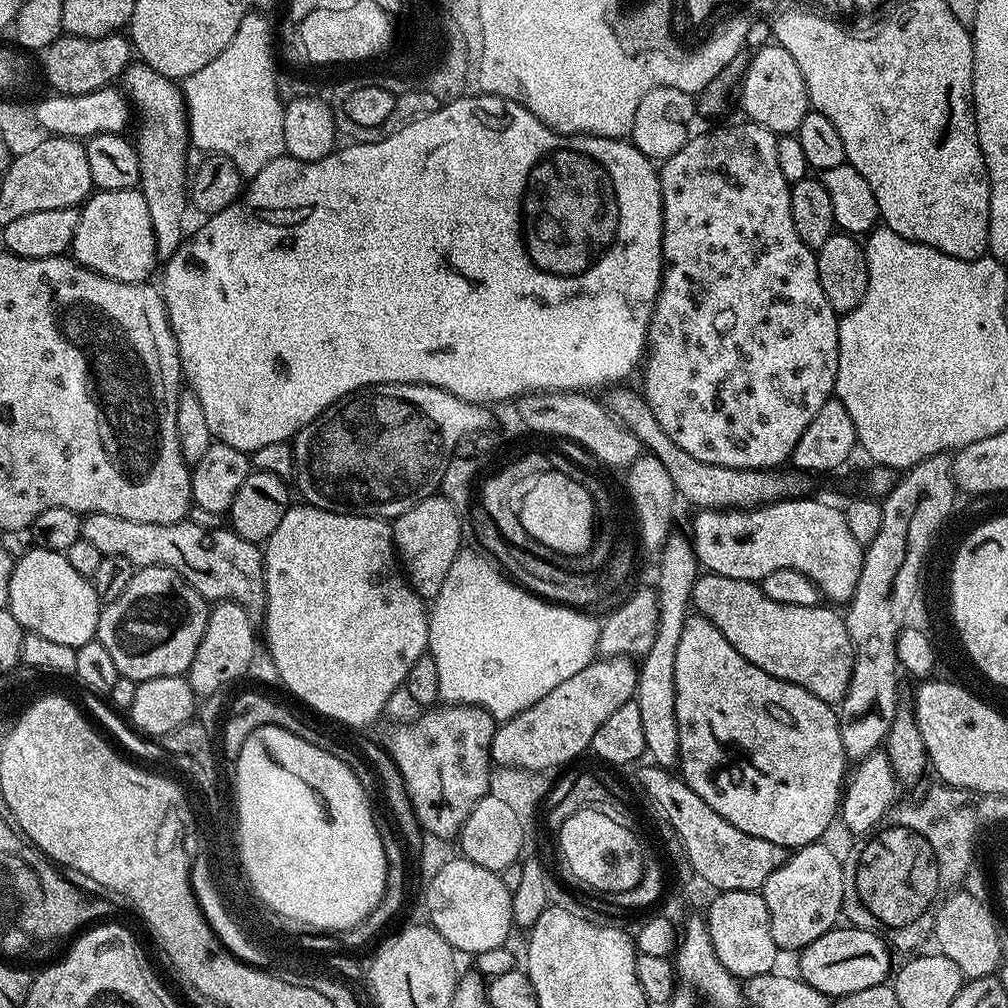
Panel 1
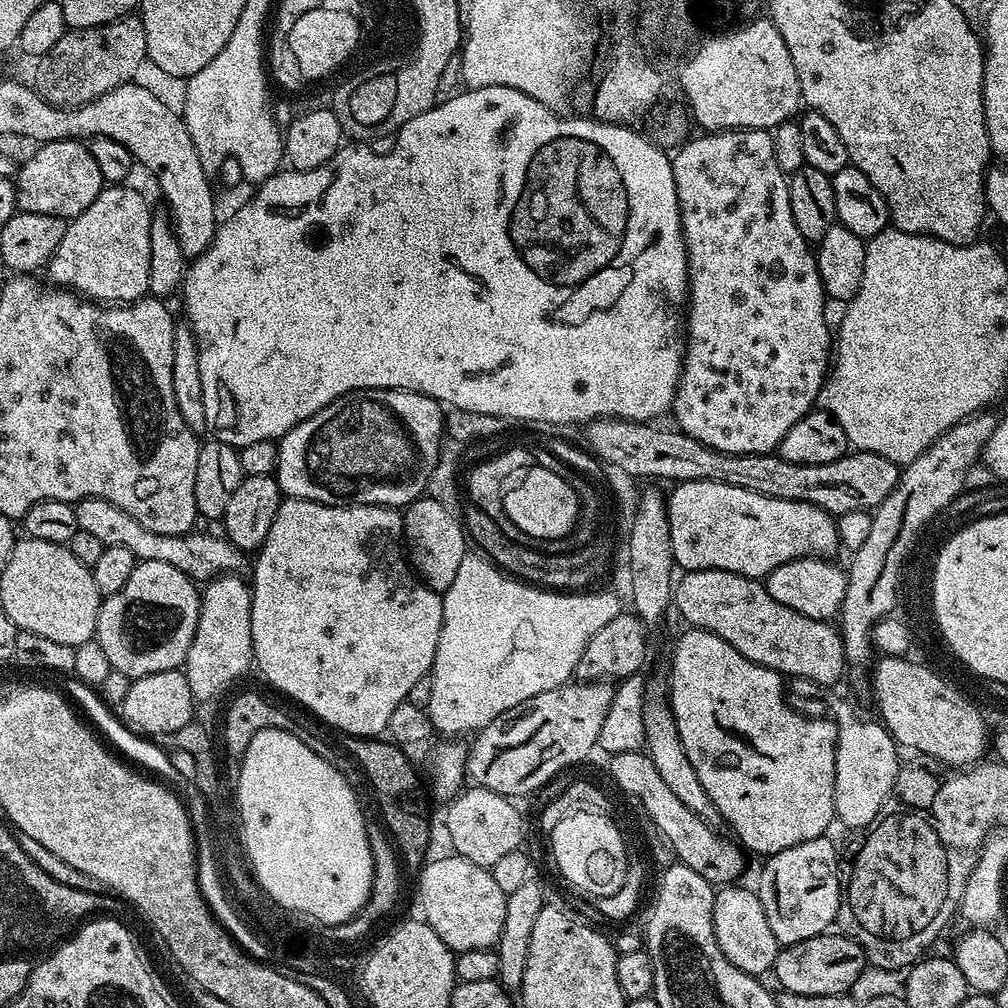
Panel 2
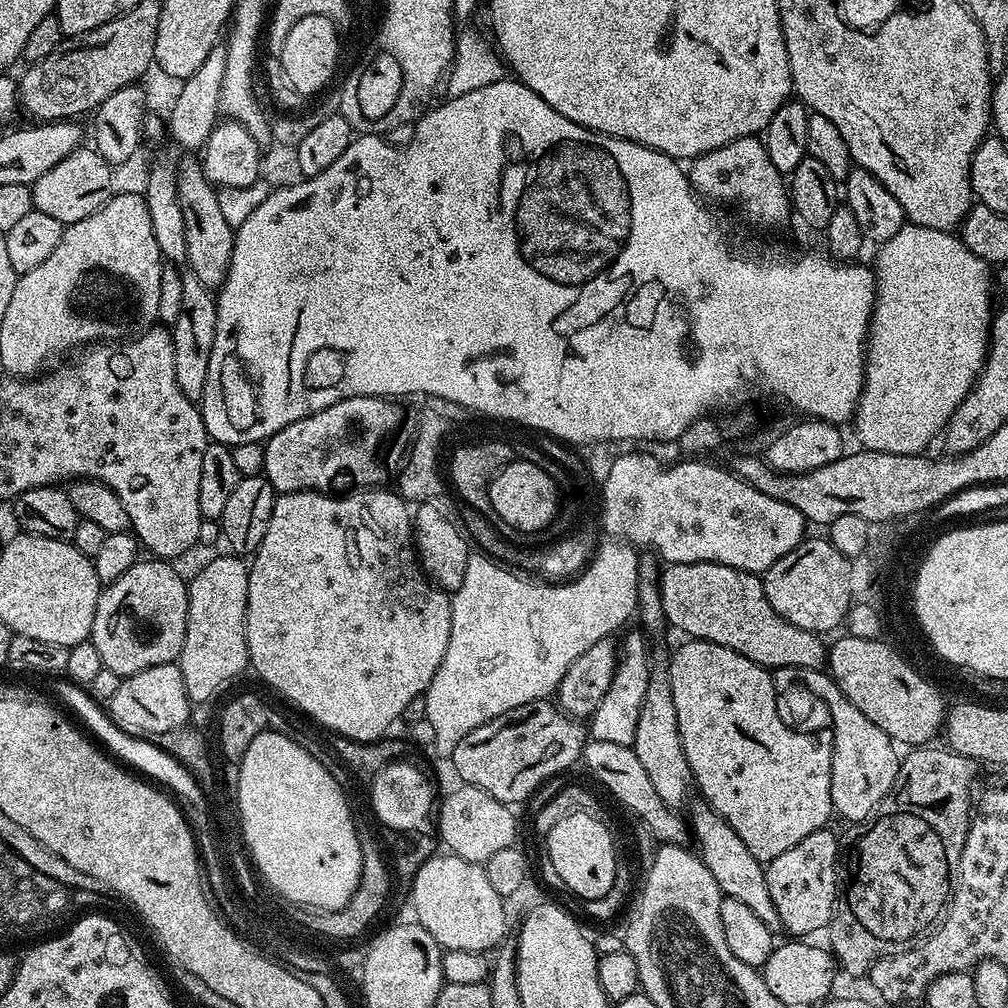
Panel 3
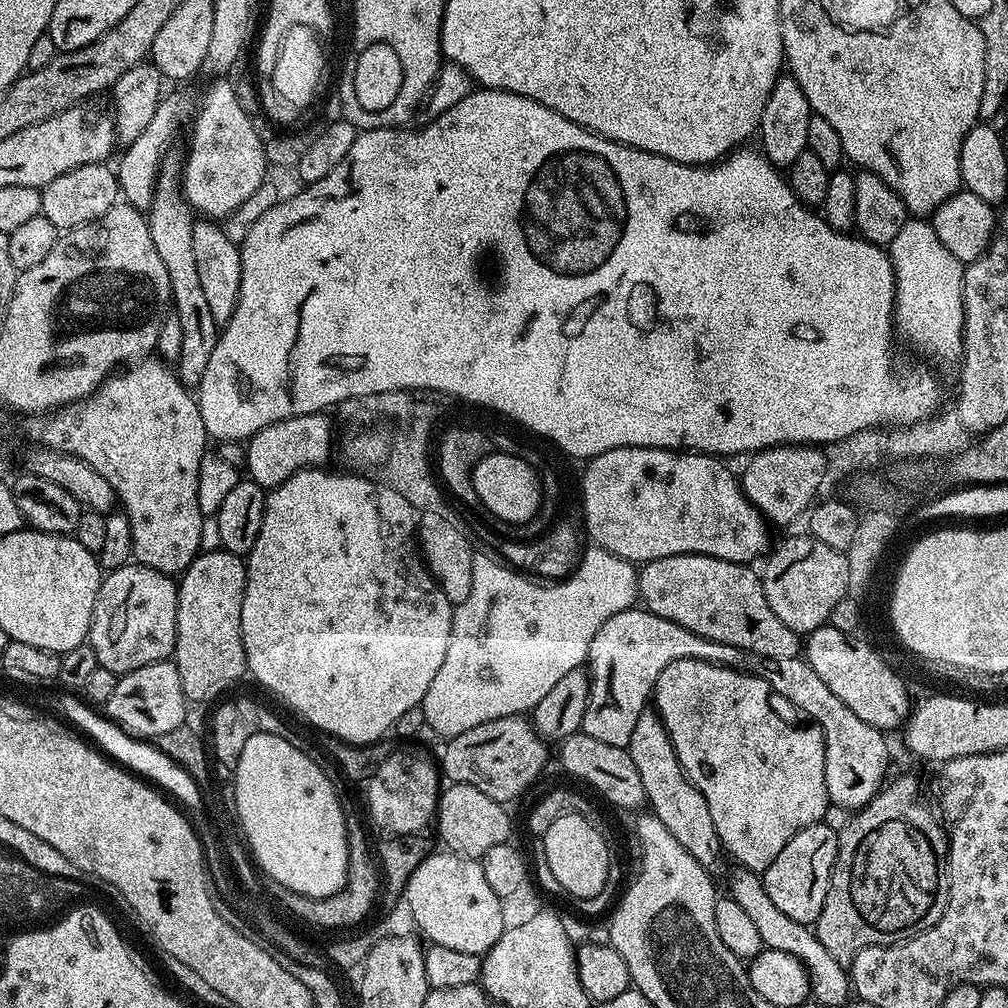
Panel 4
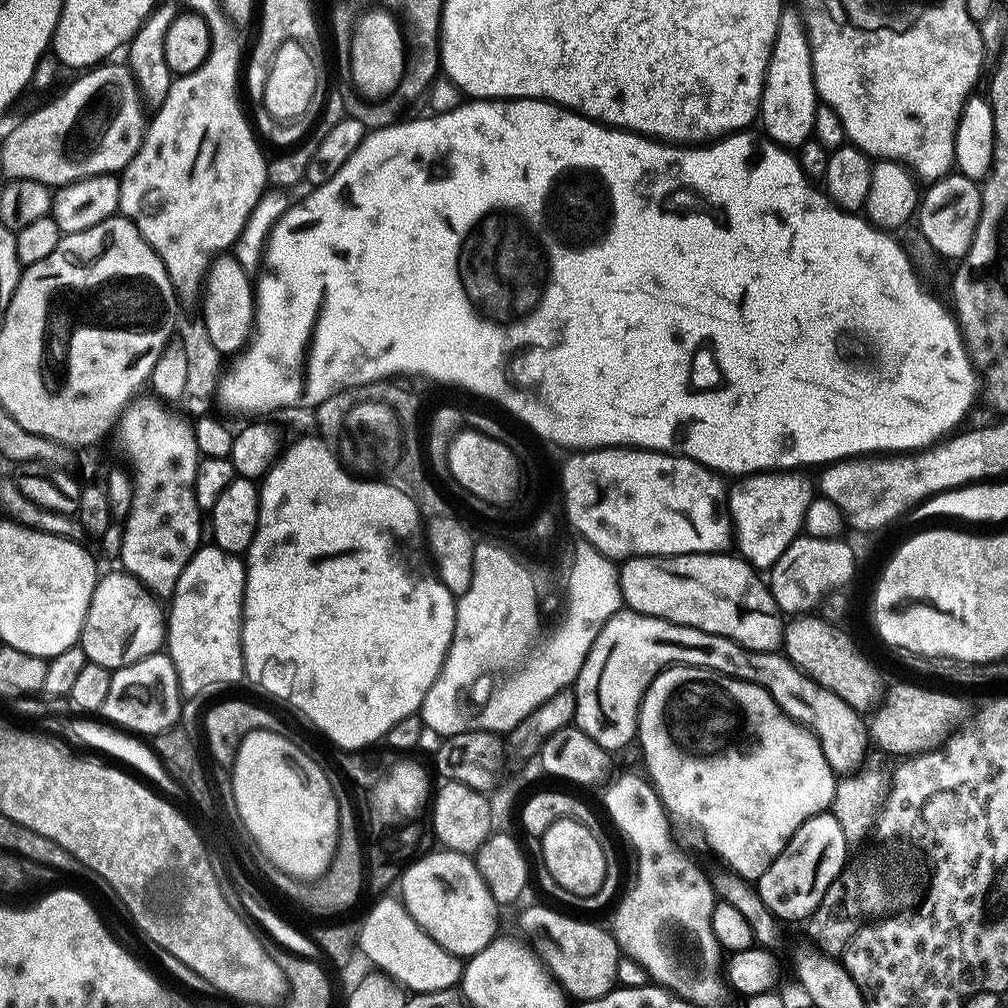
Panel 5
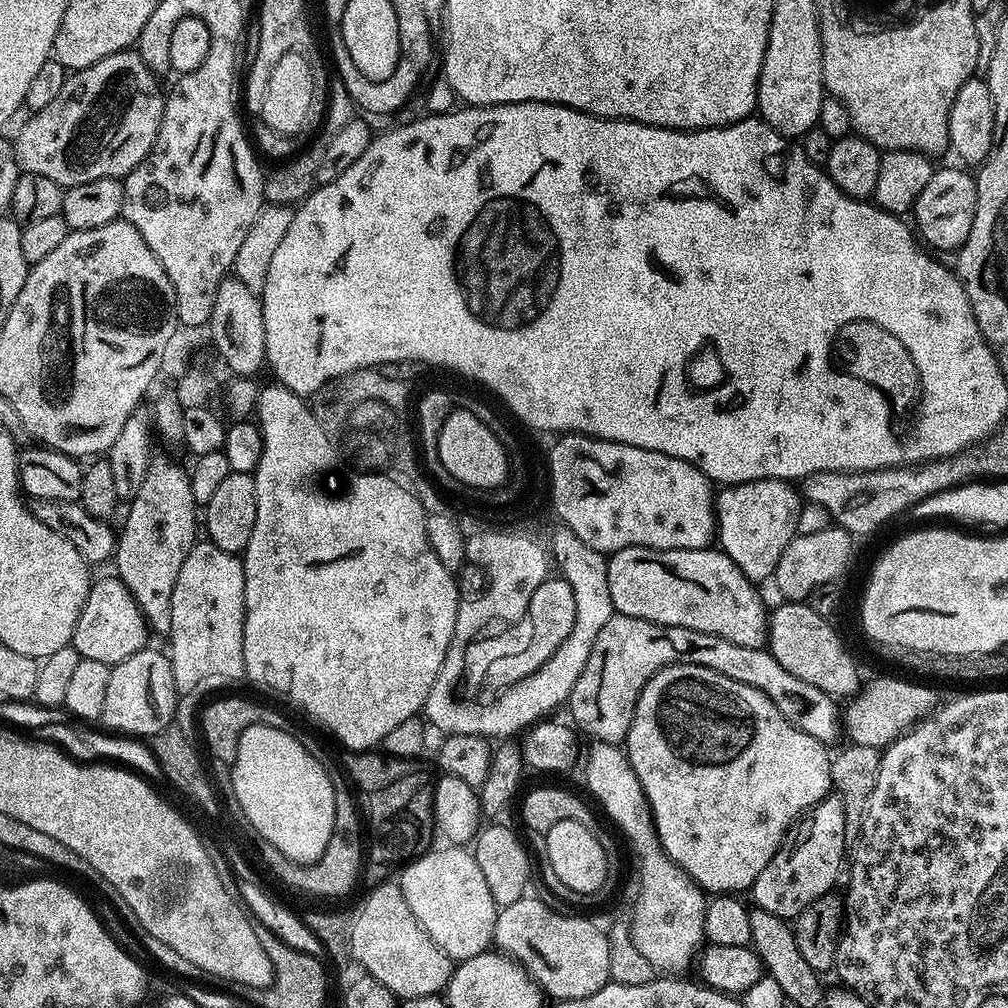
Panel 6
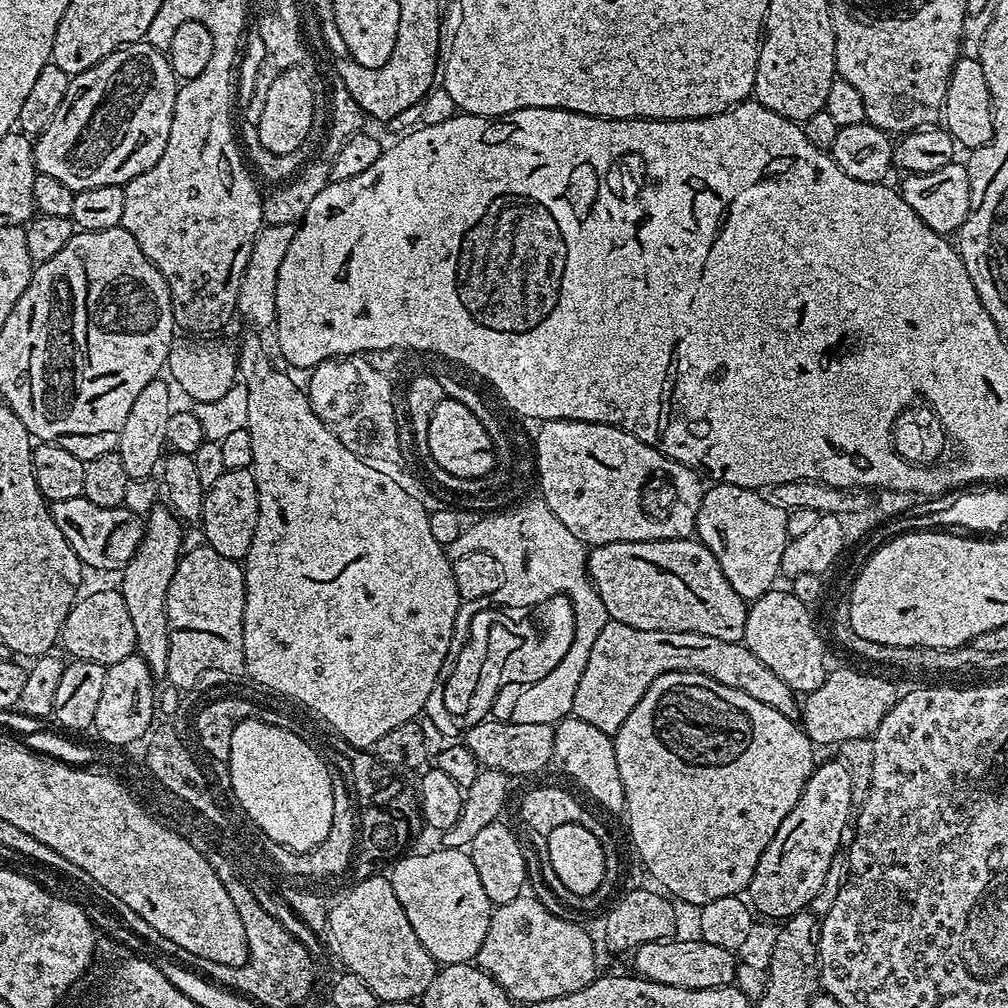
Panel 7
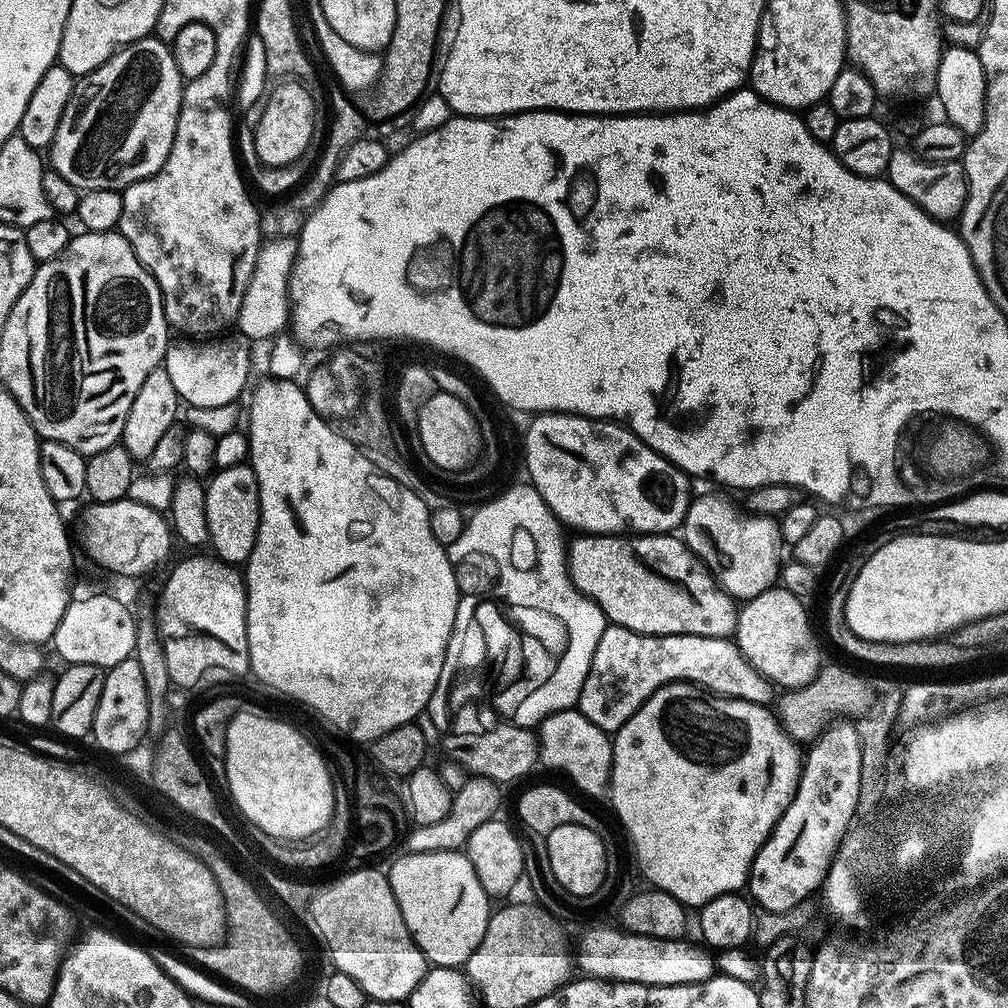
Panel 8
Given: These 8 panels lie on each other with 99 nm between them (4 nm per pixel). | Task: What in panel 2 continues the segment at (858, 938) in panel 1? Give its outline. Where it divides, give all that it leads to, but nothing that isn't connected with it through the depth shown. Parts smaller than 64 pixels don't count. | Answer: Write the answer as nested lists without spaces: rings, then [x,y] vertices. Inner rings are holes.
[[[843,934],[815,936],[806,942],[781,947],[776,958],[774,977],[783,991],[794,994],[838,994],[848,992],[865,970],[864,948]]]

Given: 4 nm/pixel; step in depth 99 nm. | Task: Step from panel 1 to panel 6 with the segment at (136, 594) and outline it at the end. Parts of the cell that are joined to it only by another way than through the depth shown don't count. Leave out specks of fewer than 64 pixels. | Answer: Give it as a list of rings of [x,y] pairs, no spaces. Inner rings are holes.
[[[109,574],[105,580],[100,580],[97,584],[95,581],[89,587],[88,597],[72,635],[71,647],[76,648],[83,659],[115,666],[135,652],[143,652],[149,643],[148,636],[150,637],[148,622],[138,602],[120,579]]]

